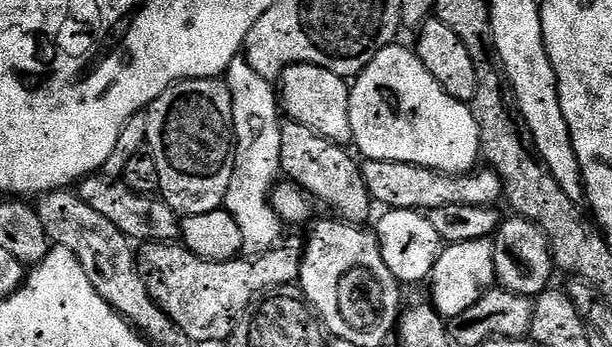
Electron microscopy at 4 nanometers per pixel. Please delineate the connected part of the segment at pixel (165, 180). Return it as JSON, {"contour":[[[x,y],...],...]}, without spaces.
{"contour":[[[222,78],[218,79],[184,79],[181,83],[175,83],[167,90],[164,95],[157,97],[157,101],[151,104],[146,112],[147,116],[147,147],[149,153],[153,157],[153,161],[157,161],[157,174],[161,176],[159,182],[158,194],[170,205],[180,217],[196,215],[197,213],[213,213],[220,210],[226,204],[227,190],[229,189],[229,181],[233,177],[233,169],[235,168],[235,126],[233,125],[233,101],[231,94],[227,88],[226,82]]]}

